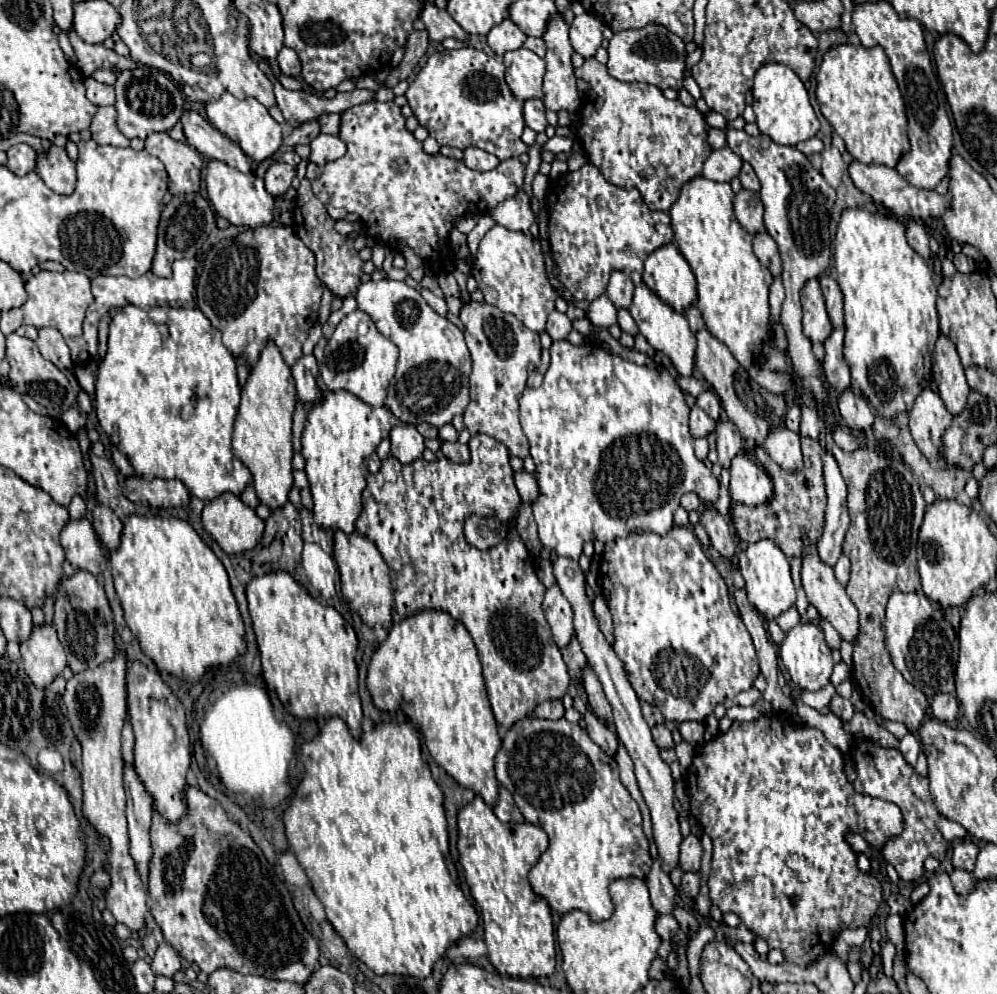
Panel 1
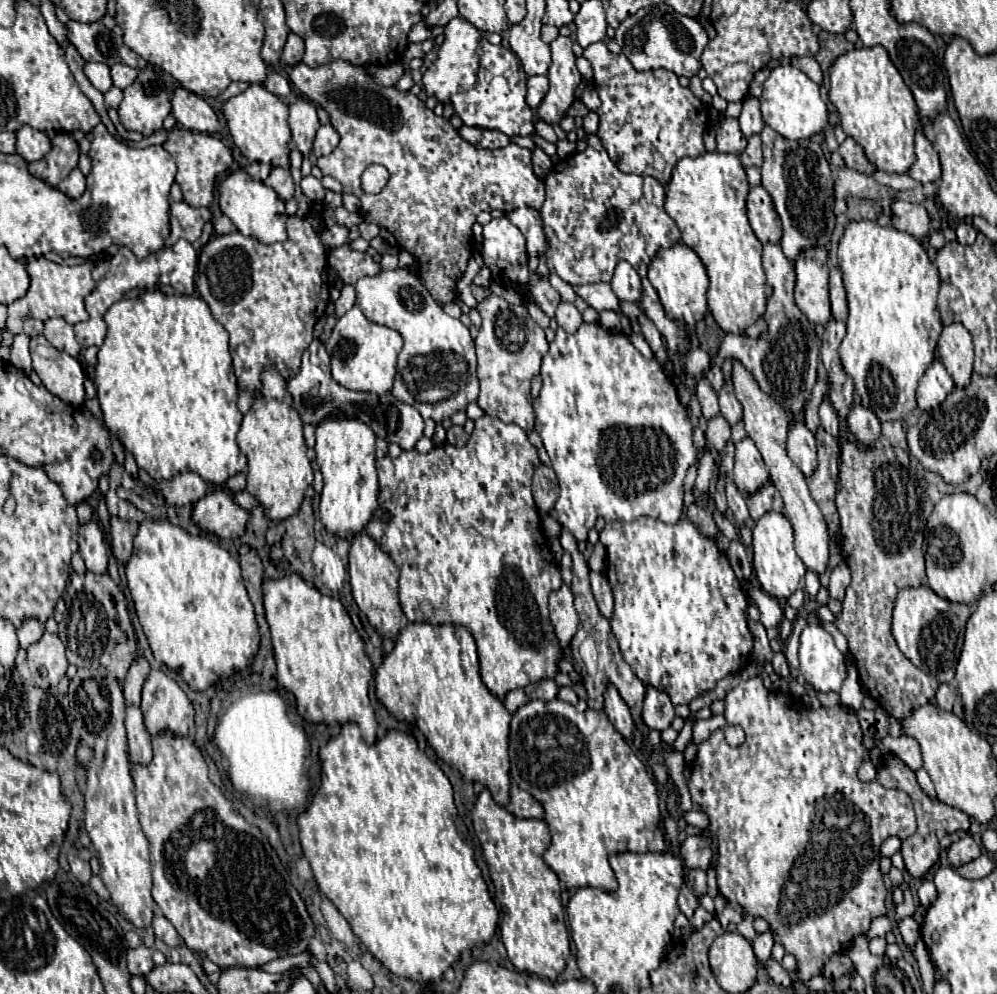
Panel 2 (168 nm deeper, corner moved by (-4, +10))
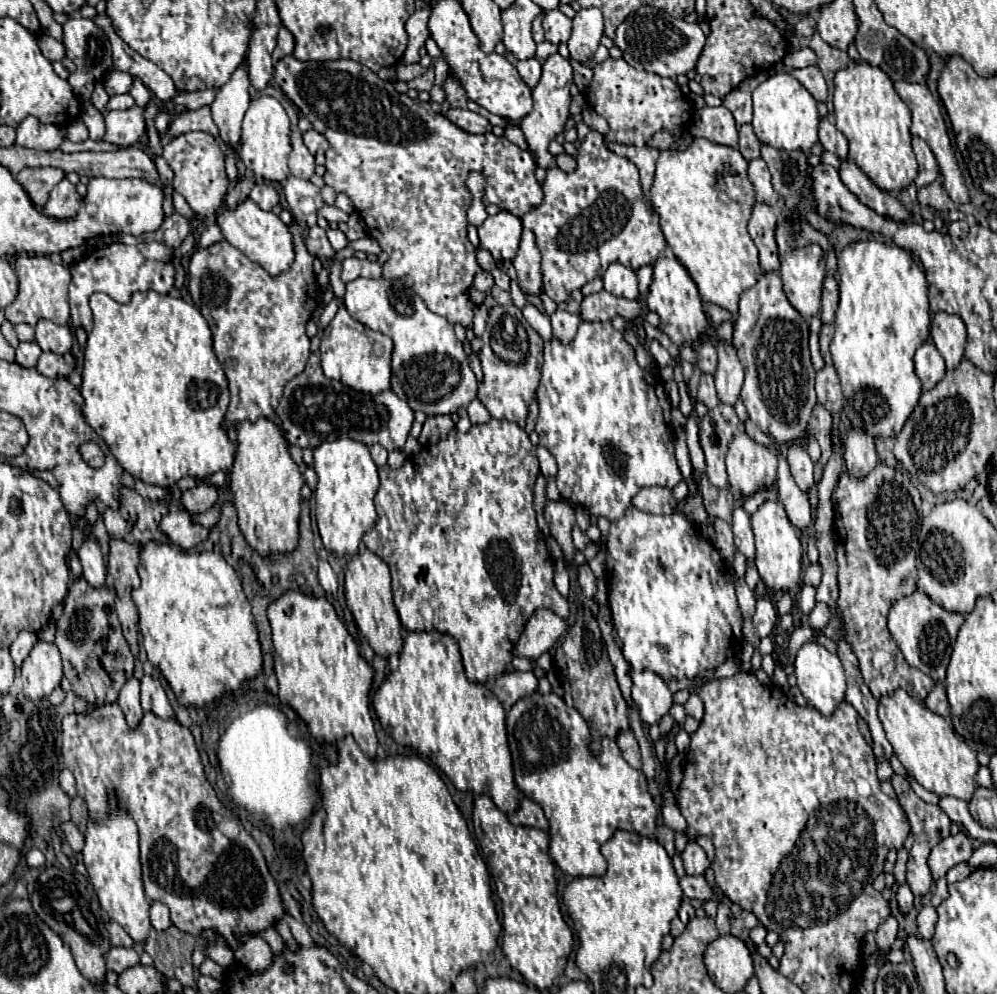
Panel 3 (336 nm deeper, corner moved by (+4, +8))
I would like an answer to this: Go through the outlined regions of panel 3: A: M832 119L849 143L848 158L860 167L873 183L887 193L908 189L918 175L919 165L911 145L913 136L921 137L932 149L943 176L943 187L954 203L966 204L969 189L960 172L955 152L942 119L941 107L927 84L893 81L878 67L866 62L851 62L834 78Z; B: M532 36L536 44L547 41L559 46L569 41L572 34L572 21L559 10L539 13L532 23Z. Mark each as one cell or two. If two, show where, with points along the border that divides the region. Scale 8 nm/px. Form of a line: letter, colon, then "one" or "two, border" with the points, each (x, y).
A: two, border (893, 82), (893, 87), (898, 96), (910, 111), (909, 130), (912, 136)
B: two, border (545, 12), (542, 18), (545, 39)

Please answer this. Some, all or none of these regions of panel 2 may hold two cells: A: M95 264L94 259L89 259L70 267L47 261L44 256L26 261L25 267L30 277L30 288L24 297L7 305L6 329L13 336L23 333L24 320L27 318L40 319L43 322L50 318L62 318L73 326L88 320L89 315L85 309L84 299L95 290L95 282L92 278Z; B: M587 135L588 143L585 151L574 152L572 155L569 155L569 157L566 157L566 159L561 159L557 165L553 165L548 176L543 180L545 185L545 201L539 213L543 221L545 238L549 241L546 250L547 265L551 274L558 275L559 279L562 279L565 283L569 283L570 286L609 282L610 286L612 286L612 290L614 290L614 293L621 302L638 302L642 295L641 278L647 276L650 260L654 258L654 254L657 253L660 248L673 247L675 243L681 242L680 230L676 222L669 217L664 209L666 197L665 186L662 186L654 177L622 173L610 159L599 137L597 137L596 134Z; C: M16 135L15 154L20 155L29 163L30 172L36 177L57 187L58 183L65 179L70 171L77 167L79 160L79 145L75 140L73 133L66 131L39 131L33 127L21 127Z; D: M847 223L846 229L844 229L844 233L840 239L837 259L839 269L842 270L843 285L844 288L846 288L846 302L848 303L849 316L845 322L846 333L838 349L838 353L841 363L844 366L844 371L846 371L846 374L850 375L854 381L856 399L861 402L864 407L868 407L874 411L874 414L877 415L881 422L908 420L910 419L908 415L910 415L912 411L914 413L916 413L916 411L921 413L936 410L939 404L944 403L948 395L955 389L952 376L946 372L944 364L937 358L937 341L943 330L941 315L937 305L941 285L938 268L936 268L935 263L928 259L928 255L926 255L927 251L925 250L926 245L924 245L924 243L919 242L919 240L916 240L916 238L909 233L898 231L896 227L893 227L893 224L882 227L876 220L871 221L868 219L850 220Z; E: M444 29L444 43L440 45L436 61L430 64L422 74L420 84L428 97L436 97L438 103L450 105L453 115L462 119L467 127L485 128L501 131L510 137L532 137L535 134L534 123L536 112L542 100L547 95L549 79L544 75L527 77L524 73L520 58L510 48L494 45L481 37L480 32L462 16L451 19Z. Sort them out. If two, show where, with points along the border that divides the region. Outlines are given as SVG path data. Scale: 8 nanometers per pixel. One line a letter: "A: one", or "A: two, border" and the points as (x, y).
A: one
B: two, border (641, 277), (623, 259), (614, 267), (609, 282)
C: two, border (43, 131), (50, 147), (39, 159), (29, 164)
D: two, border (937, 359), (925, 370), (919, 379), (914, 393), (917, 410)
E: two, border (527, 77), (525, 102), (535, 113)

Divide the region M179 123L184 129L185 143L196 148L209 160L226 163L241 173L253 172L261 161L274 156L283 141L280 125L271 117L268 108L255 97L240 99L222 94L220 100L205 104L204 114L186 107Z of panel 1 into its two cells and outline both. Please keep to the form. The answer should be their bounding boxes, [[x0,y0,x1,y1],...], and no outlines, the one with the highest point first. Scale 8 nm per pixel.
[[204,94,284,166],[179,107,255,173]]

